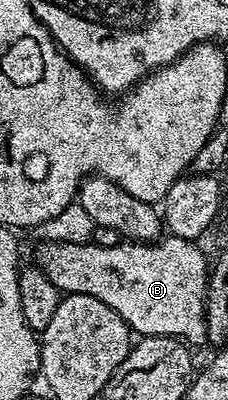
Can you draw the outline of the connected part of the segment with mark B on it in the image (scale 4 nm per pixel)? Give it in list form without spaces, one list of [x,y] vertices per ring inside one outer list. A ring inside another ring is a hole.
[[[168,234],[157,242],[121,242],[116,246],[56,241],[45,241],[39,246],[35,267],[40,268],[62,294],[90,294],[90,298],[106,302],[106,306],[118,313],[137,337],[175,336],[192,346],[207,341],[204,303],[208,300],[210,260],[204,257],[199,243]]]

